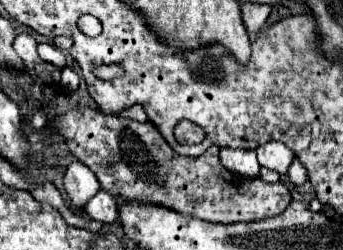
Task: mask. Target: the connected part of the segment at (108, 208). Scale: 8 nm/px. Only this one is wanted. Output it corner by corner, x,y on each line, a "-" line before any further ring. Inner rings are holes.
98,190
98,194
88,200
84,210
90,218
100,222
114,222
118,218
118,204
106,190

